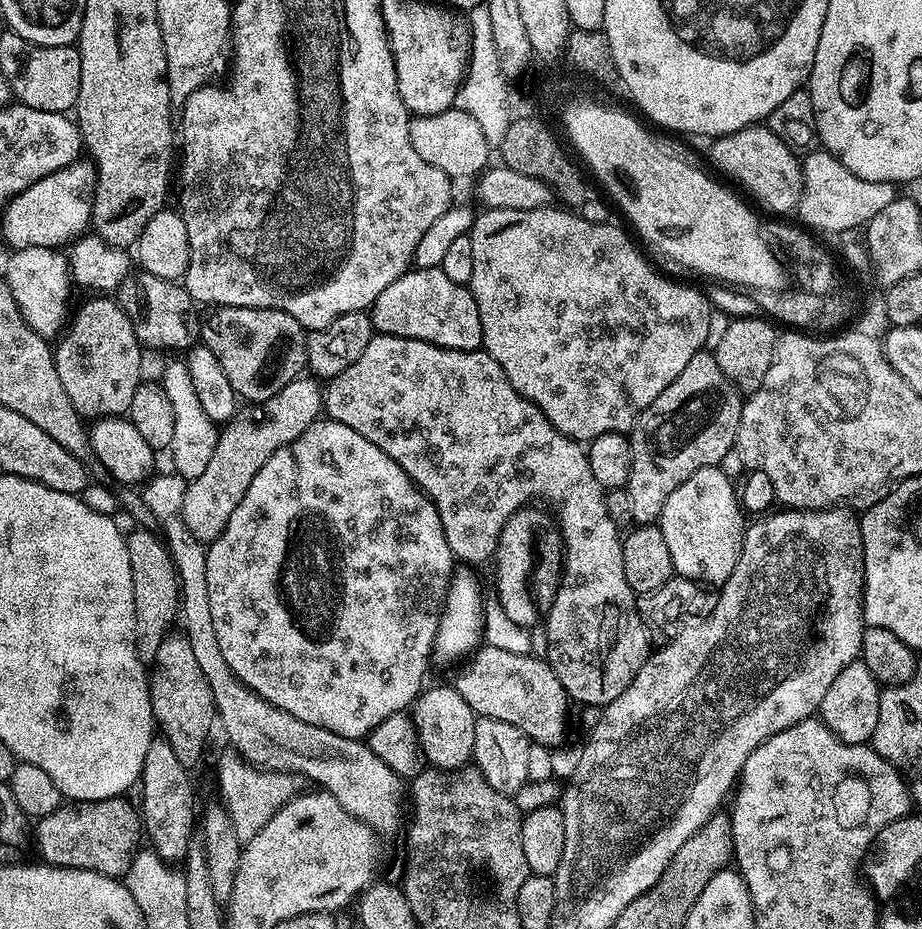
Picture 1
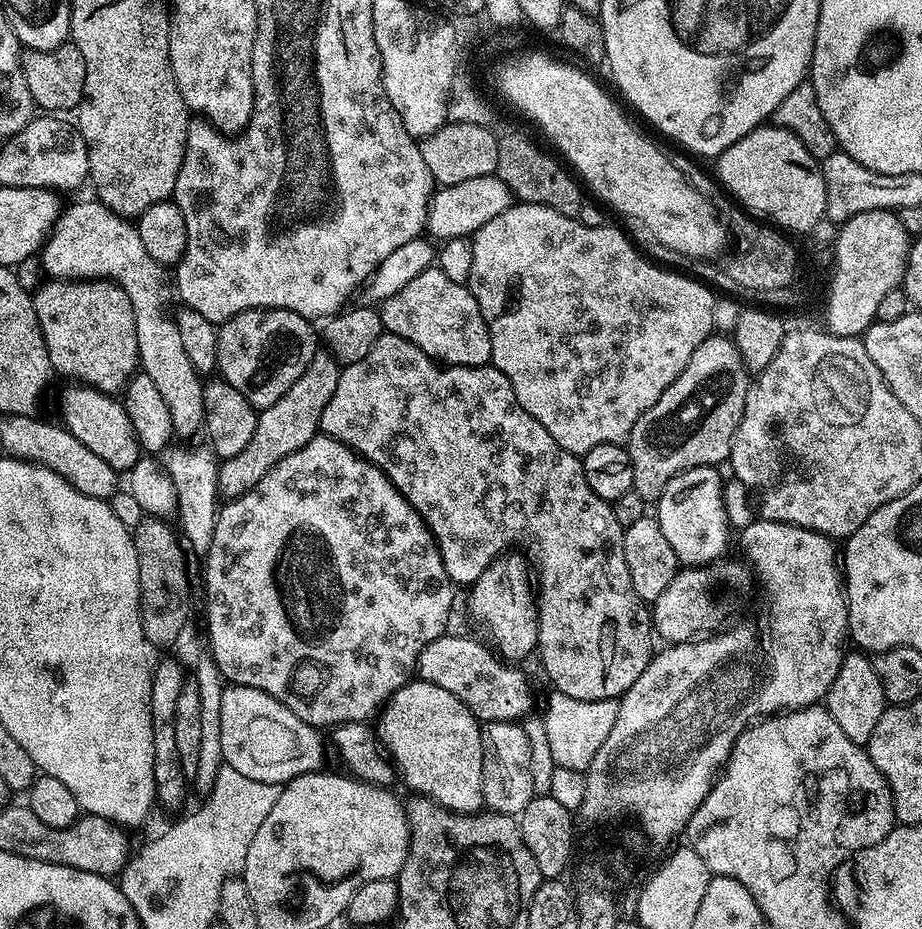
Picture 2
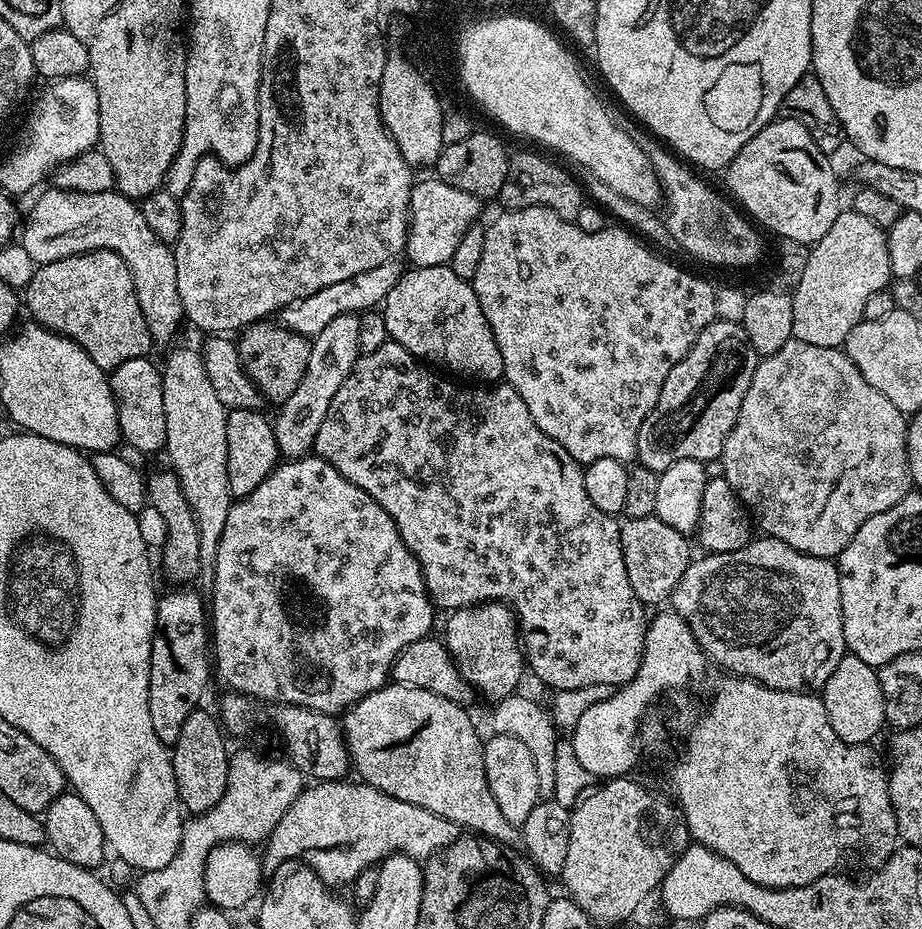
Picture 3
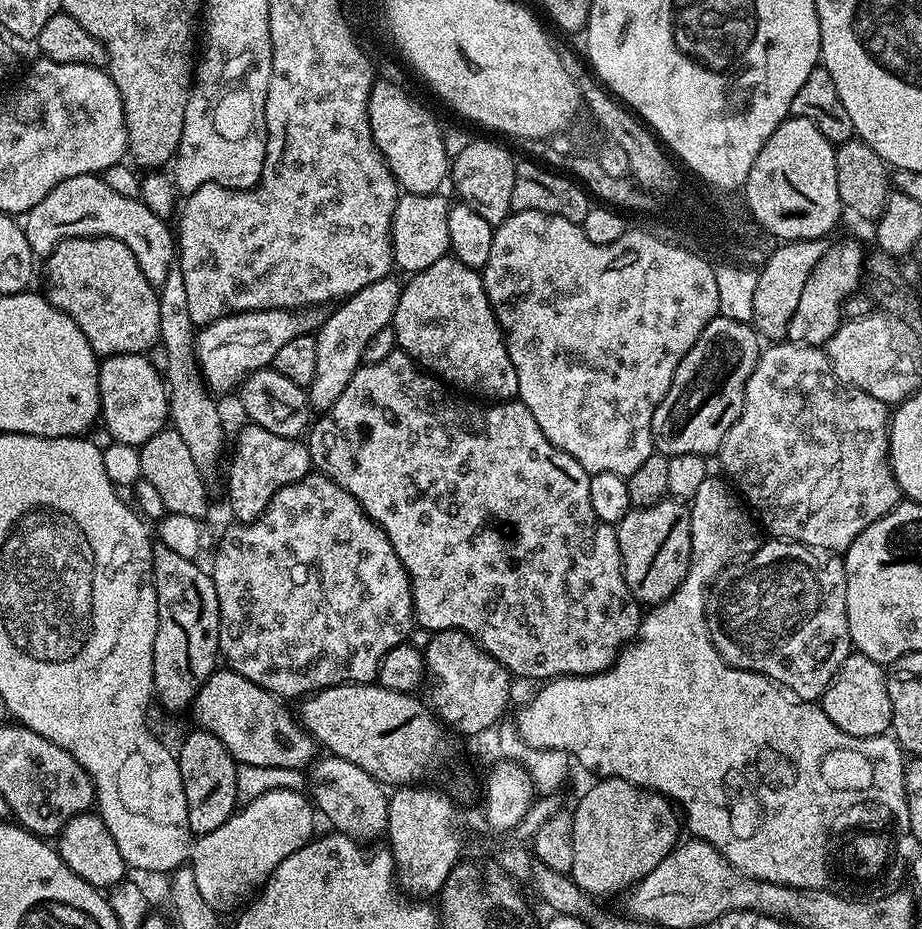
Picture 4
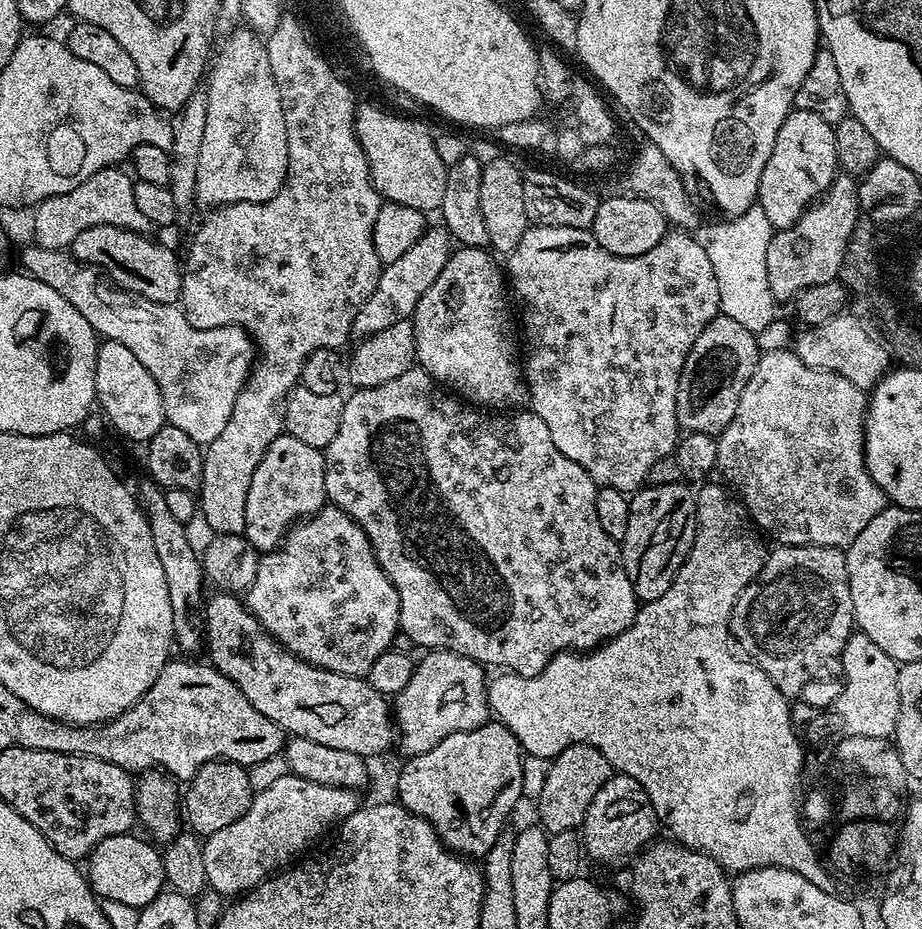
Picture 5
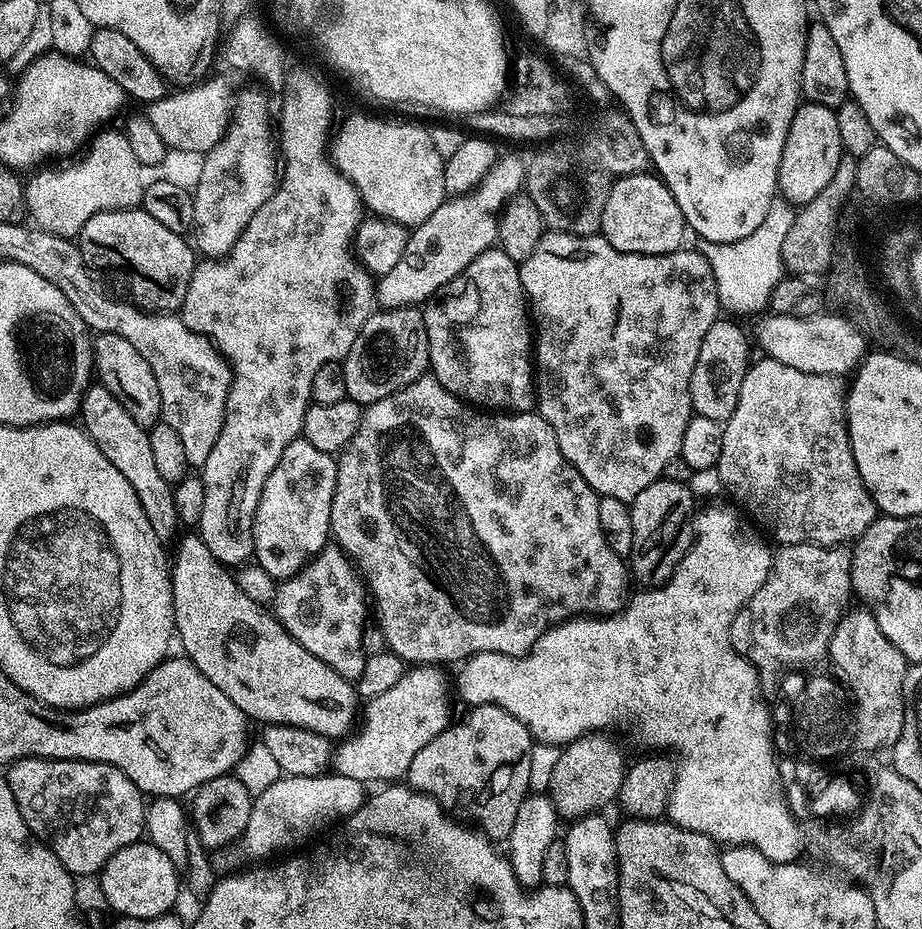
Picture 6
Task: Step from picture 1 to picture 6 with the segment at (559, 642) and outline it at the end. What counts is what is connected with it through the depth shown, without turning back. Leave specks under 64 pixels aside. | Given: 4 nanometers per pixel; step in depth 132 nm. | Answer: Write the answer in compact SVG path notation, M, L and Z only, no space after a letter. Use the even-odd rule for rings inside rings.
M425 374L410 386L406 386L400 392L395 392L392 396L382 398L378 402L367 405L364 408L364 418L360 423L360 430L354 436L348 447L338 456L338 478L336 479L336 490L334 492L334 502L330 508L330 526L332 527L330 536L333 541L343 550L345 556L352 561L357 572L360 573L367 591L370 593L371 603L374 605L374 616L378 619L378 625L384 635L387 647L394 654L398 654L403 660L412 666L445 666L444 664L455 665L463 662L469 656L476 656L479 652L493 652L494 654L506 654L507 656L524 656L538 642L538 638L548 631L553 624L562 624L566 620L571 620L585 614L599 618L601 616L611 616L620 611L630 599L628 584L630 585L630 568L625 557L614 554L610 546L606 546L606 538L602 538L602 525L598 522L598 502L600 497L596 491L574 470L572 463L562 454L558 446L558 438L554 438L554 430L541 418L539 411L518 412L515 414L493 414L488 410L477 410L473 405L463 401L459 396L450 394L436 381L435 376Z

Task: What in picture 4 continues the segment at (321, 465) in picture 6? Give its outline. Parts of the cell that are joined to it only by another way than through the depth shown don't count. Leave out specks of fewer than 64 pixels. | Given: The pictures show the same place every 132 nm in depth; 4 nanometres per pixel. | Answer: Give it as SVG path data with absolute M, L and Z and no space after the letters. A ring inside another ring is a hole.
M251 422L245 425L236 440L236 457L232 460L228 480L228 504L232 507L237 521L251 522L267 510L269 502L278 490L309 475L313 466L307 443L291 436L270 434L270 430L259 428Z

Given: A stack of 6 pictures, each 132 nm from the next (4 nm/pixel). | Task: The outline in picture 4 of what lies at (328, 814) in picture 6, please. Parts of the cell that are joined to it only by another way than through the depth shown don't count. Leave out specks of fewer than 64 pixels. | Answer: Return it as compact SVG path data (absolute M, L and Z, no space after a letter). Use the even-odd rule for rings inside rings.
M282 788L268 791L258 799L243 805L233 816L210 834L199 837L190 852L190 867L194 870L194 878L206 904L217 912L236 907L244 898L249 899L258 889L262 888L274 869L285 858L308 843L313 837L314 814L311 801L297 789Z

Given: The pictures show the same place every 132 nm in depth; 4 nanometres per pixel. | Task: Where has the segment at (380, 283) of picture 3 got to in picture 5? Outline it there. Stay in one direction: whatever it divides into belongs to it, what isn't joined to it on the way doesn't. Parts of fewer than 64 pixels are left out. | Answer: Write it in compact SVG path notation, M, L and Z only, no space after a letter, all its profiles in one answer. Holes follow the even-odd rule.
M35 242L29 244L29 248L20 252L19 267L38 282L54 286L54 290L58 290L58 294L62 294L62 298L66 298L66 302L70 302L70 306L74 306L74 310L78 310L78 314L82 314L82 318L90 322L97 337L122 342L122 346L130 349L134 358L138 358L138 362L146 366L150 378L158 382L167 423L178 426L178 430L183 430L188 437L194 438L196 444L207 446L214 442L214 438L218 438L218 434L226 430L226 422L230 422L230 410L234 410L234 402L238 402L238 394L254 367L254 341L248 331L238 326L198 330L190 326L190 322L186 322L184 309L179 303L163 304L140 296L137 292L126 292L101 275L95 267L76 259L71 251L43 248Z

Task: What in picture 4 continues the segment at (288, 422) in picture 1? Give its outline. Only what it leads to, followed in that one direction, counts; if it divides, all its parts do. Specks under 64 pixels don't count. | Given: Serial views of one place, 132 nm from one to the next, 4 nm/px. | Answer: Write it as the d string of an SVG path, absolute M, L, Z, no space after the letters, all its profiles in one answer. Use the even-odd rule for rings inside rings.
M389 274L378 282L370 282L370 286L347 297L336 306L341 308L334 309L325 318L324 325L316 336L314 348L314 355L318 358L318 370L314 370L312 383L306 388L308 402L317 413L327 412L330 406L334 406L334 402L338 402L338 394L346 390L350 378L354 378L354 374L364 363L364 351L370 338L374 338L378 330L391 325L402 287L401 281L396 281L394 277L395 275Z

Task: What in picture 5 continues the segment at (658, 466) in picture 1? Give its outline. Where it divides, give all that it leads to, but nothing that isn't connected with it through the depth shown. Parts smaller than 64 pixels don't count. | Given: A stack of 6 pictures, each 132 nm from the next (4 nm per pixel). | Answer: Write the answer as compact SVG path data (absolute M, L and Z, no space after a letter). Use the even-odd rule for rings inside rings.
M718 315L698 334L698 342L690 350L682 366L676 399L676 422L685 433L698 432L719 437L730 426L742 398L750 374L762 355L756 344L757 333L746 330L734 318Z

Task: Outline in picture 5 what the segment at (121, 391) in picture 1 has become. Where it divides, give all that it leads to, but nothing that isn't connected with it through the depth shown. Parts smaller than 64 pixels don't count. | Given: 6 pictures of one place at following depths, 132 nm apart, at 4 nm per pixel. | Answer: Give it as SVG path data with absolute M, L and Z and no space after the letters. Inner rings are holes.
M103 224L82 230L70 245L70 251L78 260L89 266L98 266L99 271L118 288L137 292L154 302L175 304L180 298L181 257L176 257L164 244L151 240L151 235L131 232L118 226Z

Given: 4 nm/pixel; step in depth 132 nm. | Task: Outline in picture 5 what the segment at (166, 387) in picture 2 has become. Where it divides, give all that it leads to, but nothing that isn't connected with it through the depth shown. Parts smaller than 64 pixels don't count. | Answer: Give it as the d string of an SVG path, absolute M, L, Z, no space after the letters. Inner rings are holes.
M113 166L98 170L98 174L86 178L86 182L74 186L74 190L70 190L66 194L51 196L35 205L36 217L32 220L32 228L36 231L35 243L42 245L43 248L67 249L74 242L74 238L78 238L78 234L82 234L82 230L90 230L90 226L102 226L103 224L125 228L131 232L147 233L150 225L146 214L142 214L142 210L138 210L138 202L134 202L133 177L127 171L124 173L122 169L123 167Z

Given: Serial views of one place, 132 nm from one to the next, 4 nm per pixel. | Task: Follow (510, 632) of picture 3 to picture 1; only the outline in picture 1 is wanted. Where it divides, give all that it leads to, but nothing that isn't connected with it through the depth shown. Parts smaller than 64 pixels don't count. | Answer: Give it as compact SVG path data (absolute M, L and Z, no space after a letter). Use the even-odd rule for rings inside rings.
M525 506L508 519L506 526L502 526L494 553L494 587L503 617L527 630L534 629L536 619L542 616L536 609L536 596L555 593L564 563L564 539L555 519L547 511L539 512L536 508L539 507Z

